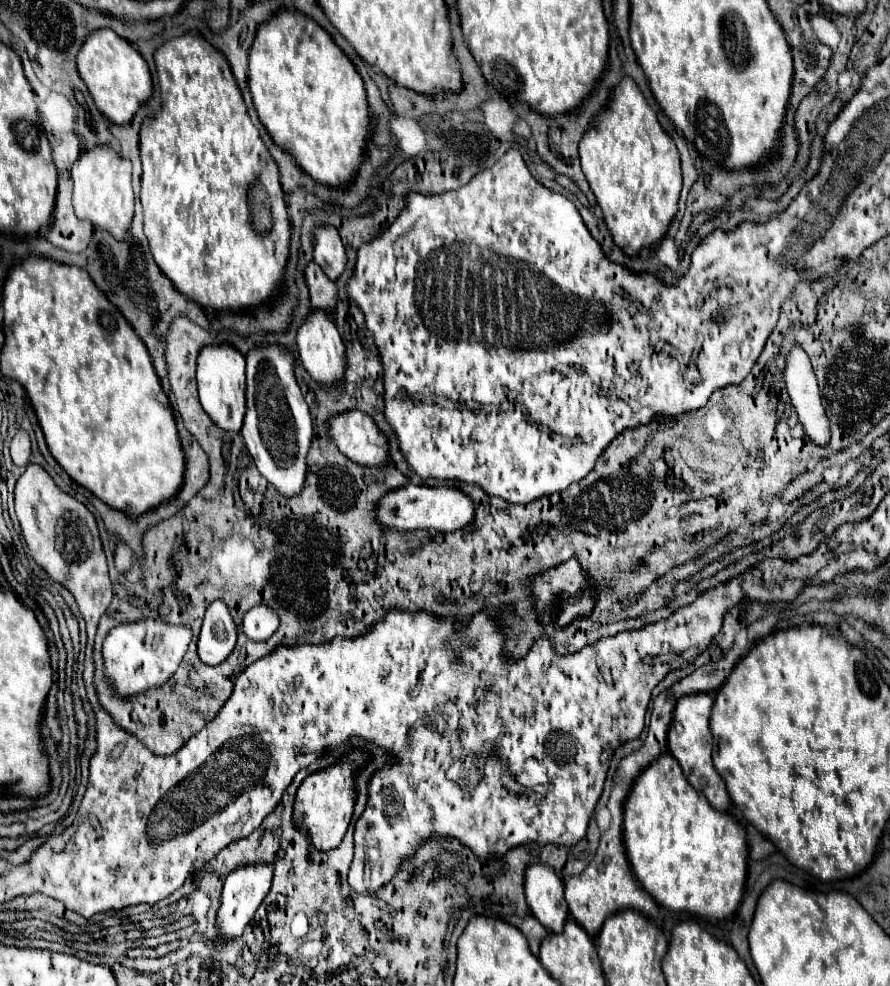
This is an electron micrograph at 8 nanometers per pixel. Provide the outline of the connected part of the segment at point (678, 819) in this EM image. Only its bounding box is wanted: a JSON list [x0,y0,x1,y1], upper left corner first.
[623,754,747,922]

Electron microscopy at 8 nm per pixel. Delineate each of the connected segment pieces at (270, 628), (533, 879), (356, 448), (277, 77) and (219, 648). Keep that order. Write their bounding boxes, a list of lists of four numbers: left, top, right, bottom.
[[243,604,279,640],[525,864,569,932],[327,410,389,466],[249,10,375,190],[197,600,237,666]]

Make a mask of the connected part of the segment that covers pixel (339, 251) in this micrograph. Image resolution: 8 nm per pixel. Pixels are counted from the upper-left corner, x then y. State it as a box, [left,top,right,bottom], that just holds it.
[313,226,347,280]

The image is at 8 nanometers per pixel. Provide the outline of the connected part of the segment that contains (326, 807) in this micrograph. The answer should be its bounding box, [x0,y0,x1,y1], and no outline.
[293,750,369,852]

